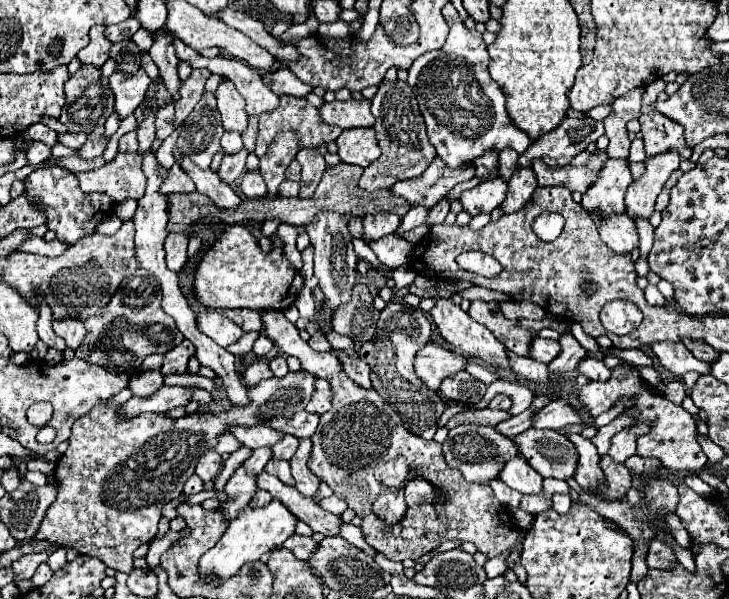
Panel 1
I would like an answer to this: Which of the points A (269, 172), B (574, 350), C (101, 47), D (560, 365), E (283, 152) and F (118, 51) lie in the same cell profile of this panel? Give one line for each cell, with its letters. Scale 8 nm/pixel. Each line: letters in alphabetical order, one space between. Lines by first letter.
A E
B D
C
F

